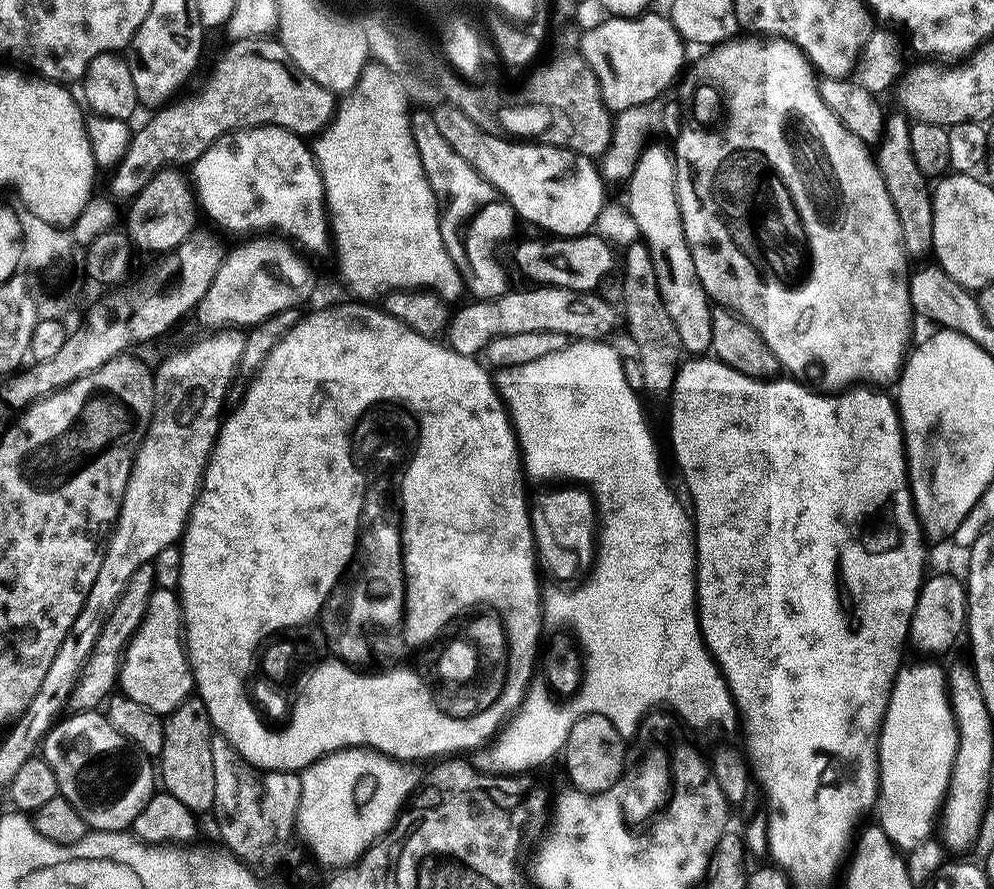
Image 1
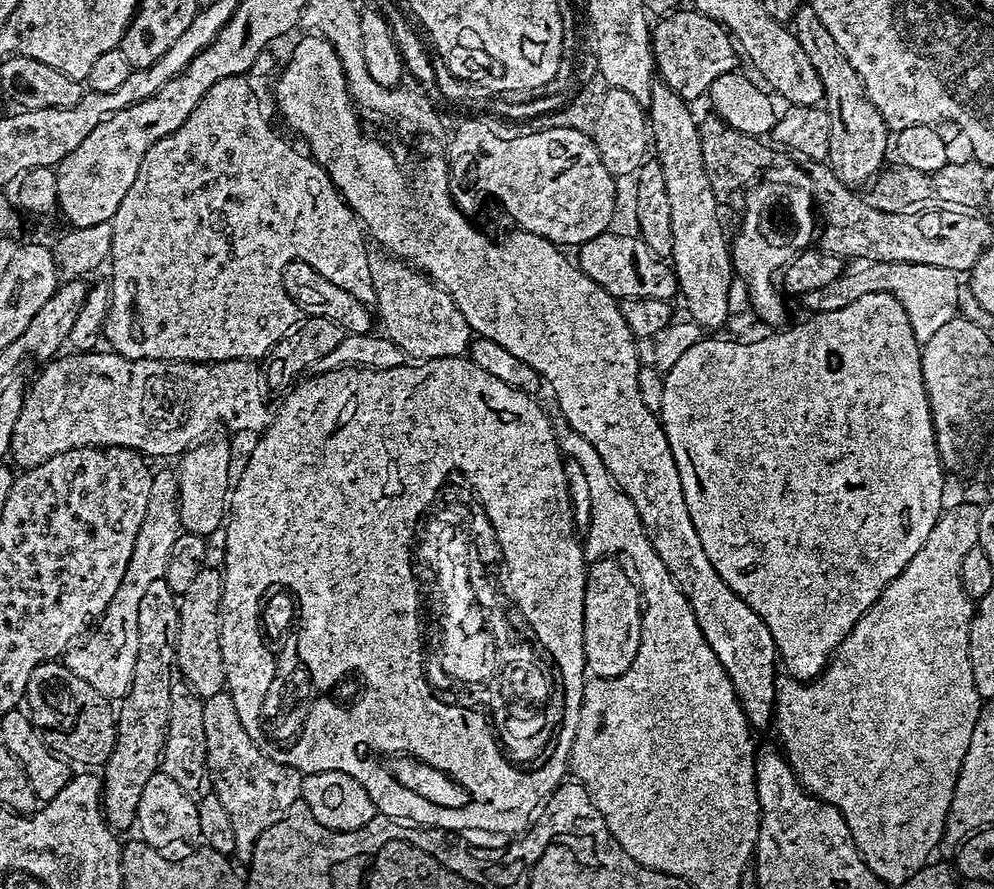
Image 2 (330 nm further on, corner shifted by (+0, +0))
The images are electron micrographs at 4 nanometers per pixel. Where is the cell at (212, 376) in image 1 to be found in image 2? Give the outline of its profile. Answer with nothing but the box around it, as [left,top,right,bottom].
[178,439,234,538]

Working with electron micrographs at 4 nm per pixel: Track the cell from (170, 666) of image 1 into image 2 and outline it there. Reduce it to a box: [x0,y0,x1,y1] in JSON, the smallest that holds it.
[175,567,226,700]

